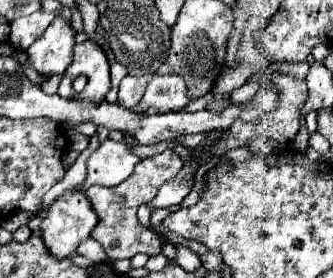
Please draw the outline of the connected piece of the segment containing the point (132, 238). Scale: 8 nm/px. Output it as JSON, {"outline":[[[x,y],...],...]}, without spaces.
{"outline":[[[164,150],[156,156],[150,156],[146,160],[142,160],[136,170],[132,172],[132,176],[128,180],[124,180],[118,186],[106,188],[106,186],[90,186],[86,190],[86,196],[92,204],[92,210],[98,214],[98,224],[92,230],[92,238],[96,242],[102,244],[102,248],[106,250],[106,254],[112,260],[118,258],[132,258],[138,252],[144,252],[148,256],[156,256],[162,252],[162,240],[158,238],[156,232],[144,228],[138,218],[136,218],[136,210],[140,204],[144,202],[152,202],[158,188],[166,182],[176,178],[176,174],[180,172],[180,168],[184,166],[184,162],[178,158],[178,154],[174,154],[172,150]]]}

